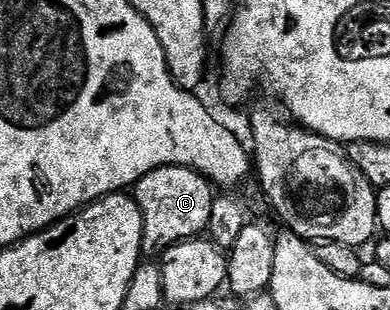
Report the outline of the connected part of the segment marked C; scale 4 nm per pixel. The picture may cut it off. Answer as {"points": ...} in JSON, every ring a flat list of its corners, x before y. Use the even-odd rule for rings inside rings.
{"points":[[172,164,145,174,145,178,134,184,133,195,141,210,143,250,151,258,162,257,165,249,206,233,216,197,210,180,192,168,178,168]]}

